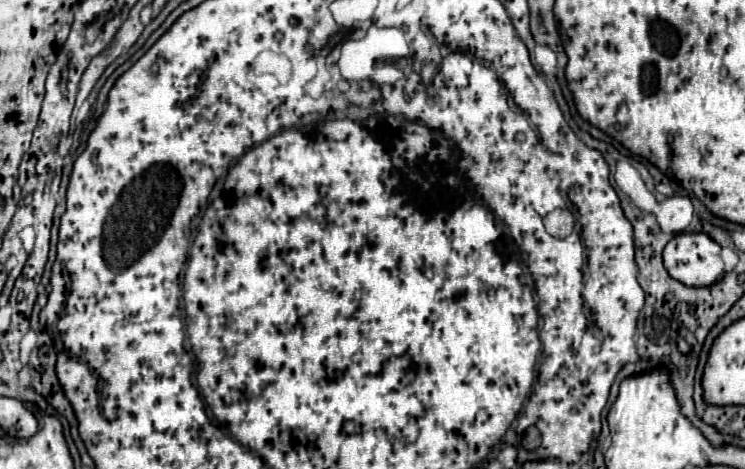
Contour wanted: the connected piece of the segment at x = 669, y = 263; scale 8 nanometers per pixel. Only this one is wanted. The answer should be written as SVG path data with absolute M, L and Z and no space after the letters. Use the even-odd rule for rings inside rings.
M679 234L663 252L667 272L689 286L709 286L725 274L721 246L707 234Z

